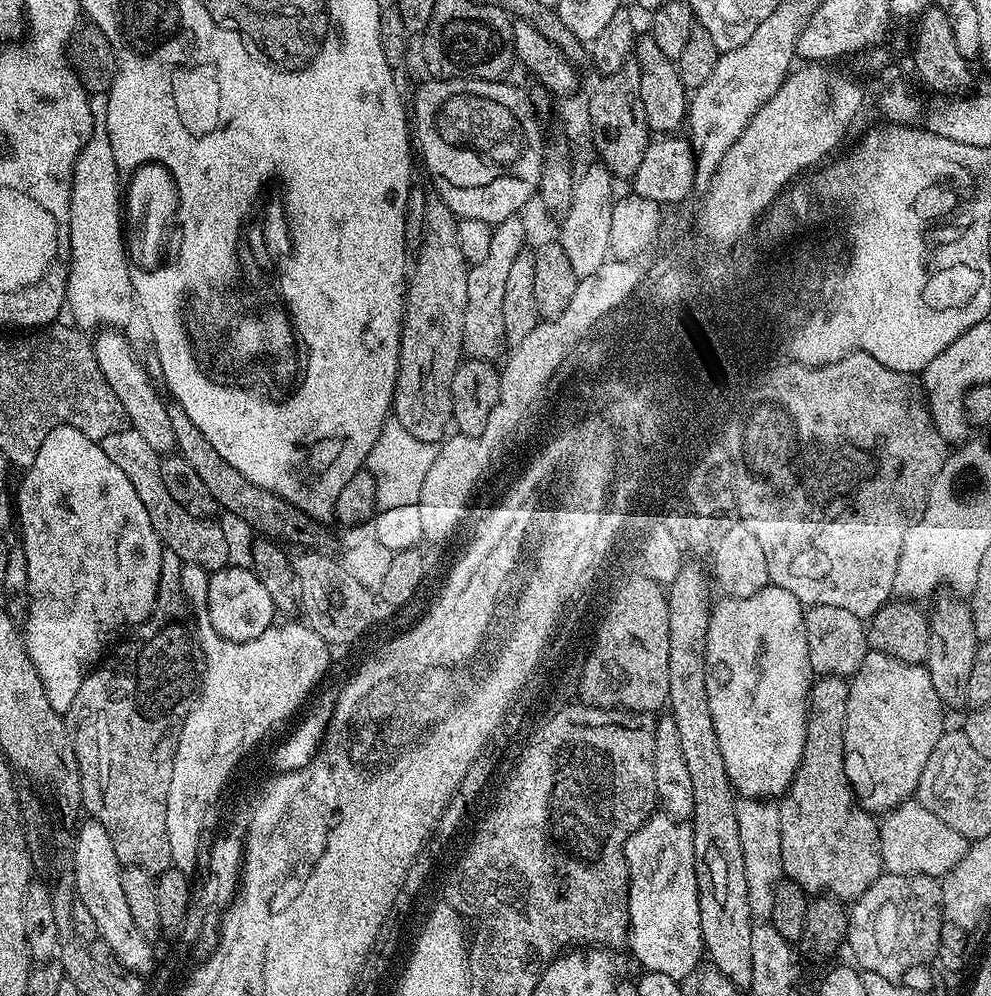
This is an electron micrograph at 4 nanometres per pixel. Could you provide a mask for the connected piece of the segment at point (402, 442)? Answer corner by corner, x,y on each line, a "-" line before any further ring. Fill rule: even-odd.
395,418
385,420
366,461
367,471
372,471
372,480
376,483
376,508
383,510
394,506
419,504
422,482
426,478
426,470
434,466
436,450
437,445
414,438
414,434
406,431
402,422

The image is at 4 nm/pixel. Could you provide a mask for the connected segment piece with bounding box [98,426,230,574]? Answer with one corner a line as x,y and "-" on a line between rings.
125,426
114,434
106,434
106,438
98,441
100,449
130,478
134,490
138,493
138,498
142,498
142,506
146,506
146,514
150,514
150,522
154,530
159,534
163,547
174,550
178,558
184,564
202,566
205,573
217,572
219,568
229,567
230,564
230,536
224,532
212,520
199,520
186,510
182,510
169,500
166,494
166,486
162,486
160,477
161,453
156,452
146,441
142,439
142,434
138,434
130,426

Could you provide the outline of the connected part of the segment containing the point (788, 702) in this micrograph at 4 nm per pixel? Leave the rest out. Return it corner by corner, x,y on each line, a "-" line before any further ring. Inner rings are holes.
775,586
758,590
758,594
750,594
750,598
738,598
737,600
724,598
721,601
717,608
715,605
711,609
708,617
708,633
706,634
706,694
710,698
710,714
714,718
714,734
718,734
722,762
726,762
726,774
730,778
733,789
744,798
771,801
773,798
783,796
785,790
792,785
792,779
800,765
802,750
806,746
810,693
814,683
814,673
810,666
810,654
806,642
806,626
804,625
806,608
798,598
794,598
794,594
790,594
790,590
782,590

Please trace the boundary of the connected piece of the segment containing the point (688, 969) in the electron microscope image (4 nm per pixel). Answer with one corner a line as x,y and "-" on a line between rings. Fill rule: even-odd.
654,814
645,824
628,835
624,843
624,861
628,867
628,938
626,948
641,964
644,972
666,974
675,980
682,980
701,967
700,956
705,955
700,907
698,906
698,878
694,862
694,838
687,823
667,814

